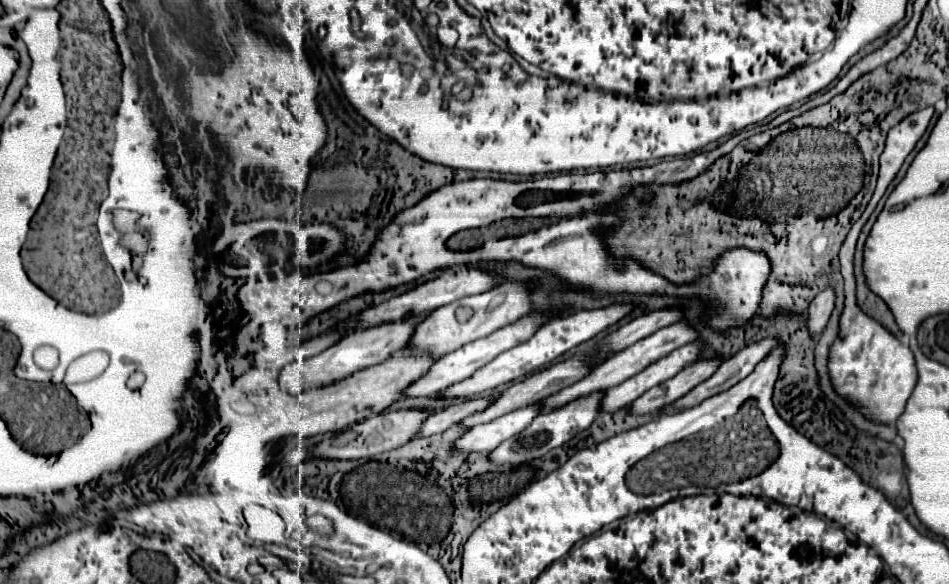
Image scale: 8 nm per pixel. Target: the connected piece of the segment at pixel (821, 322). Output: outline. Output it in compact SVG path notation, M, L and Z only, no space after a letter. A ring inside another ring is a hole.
M825 288L823 292L819 292L819 296L815 296L815 300L811 300L807 324L813 330L813 336L819 336L825 330L827 320L829 320L831 310L833 310L833 302L835 302L833 288Z

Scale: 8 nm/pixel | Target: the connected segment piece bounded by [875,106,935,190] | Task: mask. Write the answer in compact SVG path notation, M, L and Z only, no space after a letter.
M925 108L919 112L909 114L903 118L887 136L885 150L881 154L881 170L875 190L887 190L887 186L893 182L895 174L899 172L903 160L909 156L909 152L915 148L917 140L925 134L929 120L933 116L933 108Z

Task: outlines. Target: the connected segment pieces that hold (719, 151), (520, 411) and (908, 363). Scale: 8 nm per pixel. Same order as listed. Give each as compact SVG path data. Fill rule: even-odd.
M763 126L751 128L751 130L743 130L737 136L729 138L725 144L721 144L719 148L715 148L713 152L705 152L705 154L697 154L693 158L681 158L681 160L669 160L669 162L659 162L655 166L643 168L643 184L671 184L677 186L681 182L689 182L693 178L697 178L699 174L705 174L709 170L709 166L729 154L739 142L751 138L753 134L761 132Z
M541 402L529 404L527 408L517 408L515 412L507 412L487 424L479 424L467 430L465 436L455 442L455 448L469 452L491 452L503 440L509 440L511 436L523 432L523 428L527 428L527 424L531 424L531 420L541 414L541 406Z
M875 196L871 206L861 216L861 220L853 224L839 252L841 274L845 278L845 310L841 314L841 334L839 334L841 338L831 346L829 374L831 374L835 390L841 396L849 398L853 404L859 404L859 410L865 416L891 424L903 414L905 402L917 384L915 356L909 346L903 346L887 328L883 328L877 320L873 320L859 308L857 298L855 298L855 272L853 272L853 256L855 256L855 244L857 244L859 232L863 224L867 222L867 218L871 216L873 208L877 206L879 198L881 196Z

